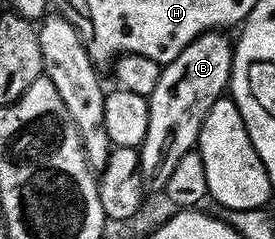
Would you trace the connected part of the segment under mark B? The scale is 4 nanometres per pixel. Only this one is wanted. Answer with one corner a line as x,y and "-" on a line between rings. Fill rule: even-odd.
221,30
206,31
188,45
170,63
162,67
160,81
156,81
156,89
148,97
148,133
140,148
140,165
142,166
142,186
147,192
165,192
168,177
172,177
172,169
180,162
184,153
195,150
198,134
204,125
204,117
208,117
208,109
223,98
230,86
230,70
234,64
234,43
231,36

